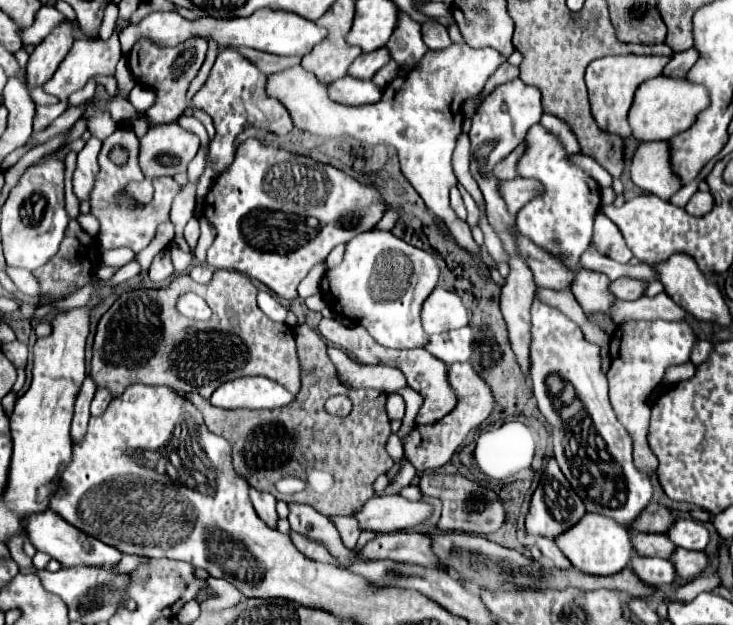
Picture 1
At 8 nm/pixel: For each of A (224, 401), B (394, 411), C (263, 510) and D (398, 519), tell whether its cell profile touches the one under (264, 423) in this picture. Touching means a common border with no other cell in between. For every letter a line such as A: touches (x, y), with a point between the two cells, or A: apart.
A: touches (251, 409)
B: touches (385, 407)
C: touches (266, 492)
D: touches (361, 506)

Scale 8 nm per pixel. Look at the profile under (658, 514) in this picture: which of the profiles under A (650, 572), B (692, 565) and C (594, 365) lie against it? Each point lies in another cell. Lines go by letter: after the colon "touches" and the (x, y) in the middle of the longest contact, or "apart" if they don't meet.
A: apart
B: apart
C: touches (639, 514)

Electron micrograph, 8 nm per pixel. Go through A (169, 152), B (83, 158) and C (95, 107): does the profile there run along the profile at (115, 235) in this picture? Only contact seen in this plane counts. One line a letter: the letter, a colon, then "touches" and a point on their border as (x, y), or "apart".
A: touches (138, 160)
B: touches (98, 169)
C: touches (111, 134)

